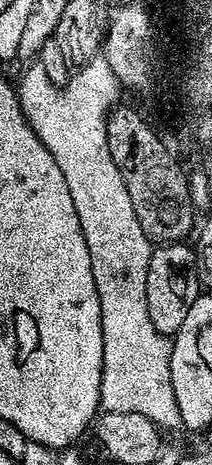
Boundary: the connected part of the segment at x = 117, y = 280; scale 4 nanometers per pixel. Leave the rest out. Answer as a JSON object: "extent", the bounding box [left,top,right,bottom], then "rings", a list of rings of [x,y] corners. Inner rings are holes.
{"extent":[19,55,181,431],"rings":[[[99,55],[93,61],[80,66],[70,76],[68,84],[60,86],[51,83],[51,79],[47,77],[47,71],[43,71],[40,63],[30,64],[26,69],[29,70],[26,71],[21,85],[19,81],[21,110],[26,119],[29,120],[29,125],[35,131],[35,135],[39,135],[39,139],[47,147],[47,151],[51,151],[51,155],[55,155],[55,163],[59,163],[59,171],[63,171],[63,179],[67,179],[67,191],[71,191],[71,200],[75,202],[75,212],[79,215],[79,227],[83,227],[83,239],[87,239],[87,251],[91,251],[91,271],[95,275],[95,287],[99,291],[99,307],[101,308],[101,322],[103,323],[101,405],[109,411],[124,411],[126,413],[145,415],[149,421],[153,422],[154,426],[160,427],[165,431],[175,427],[178,428],[181,425],[181,416],[179,415],[179,407],[175,403],[175,391],[171,387],[171,351],[173,350],[173,343],[170,338],[164,337],[159,331],[155,331],[155,326],[151,324],[151,315],[147,315],[147,263],[151,259],[154,246],[147,239],[147,235],[143,235],[143,227],[139,227],[139,219],[135,219],[135,207],[131,207],[131,195],[127,195],[127,187],[125,186],[123,175],[119,171],[119,167],[115,167],[115,159],[111,159],[111,151],[107,147],[107,119],[109,118],[109,111],[119,101],[119,97],[117,97],[119,82],[115,71],[111,67],[109,60],[103,55]]]}

